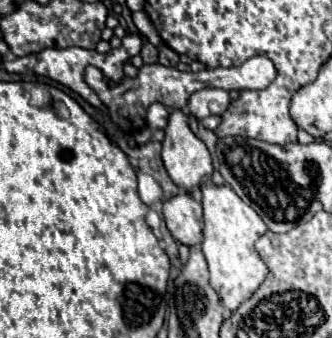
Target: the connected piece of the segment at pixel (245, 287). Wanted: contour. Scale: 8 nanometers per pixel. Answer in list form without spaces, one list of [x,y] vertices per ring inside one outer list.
[[[203,183],[203,213],[205,213],[205,231],[203,231],[203,255],[211,273],[211,287],[219,293],[221,305],[227,313],[233,313],[243,301],[247,301],[267,277],[267,265],[259,259],[255,251],[255,241],[267,231],[263,219],[231,189],[217,187],[215,183]]]

